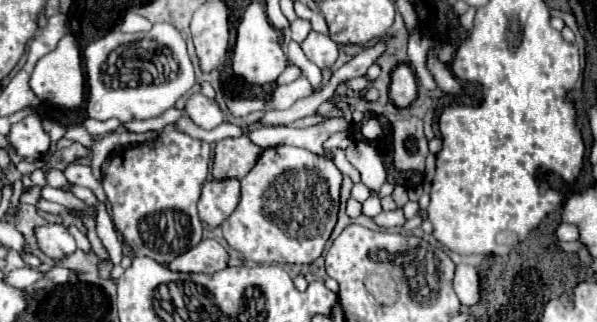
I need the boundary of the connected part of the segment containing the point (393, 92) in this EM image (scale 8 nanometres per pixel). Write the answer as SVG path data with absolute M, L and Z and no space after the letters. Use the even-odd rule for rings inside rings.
M398 64L392 70L392 80L390 80L390 90L388 96L396 108L406 108L410 106L416 96L418 96L418 82L416 74L408 64Z

